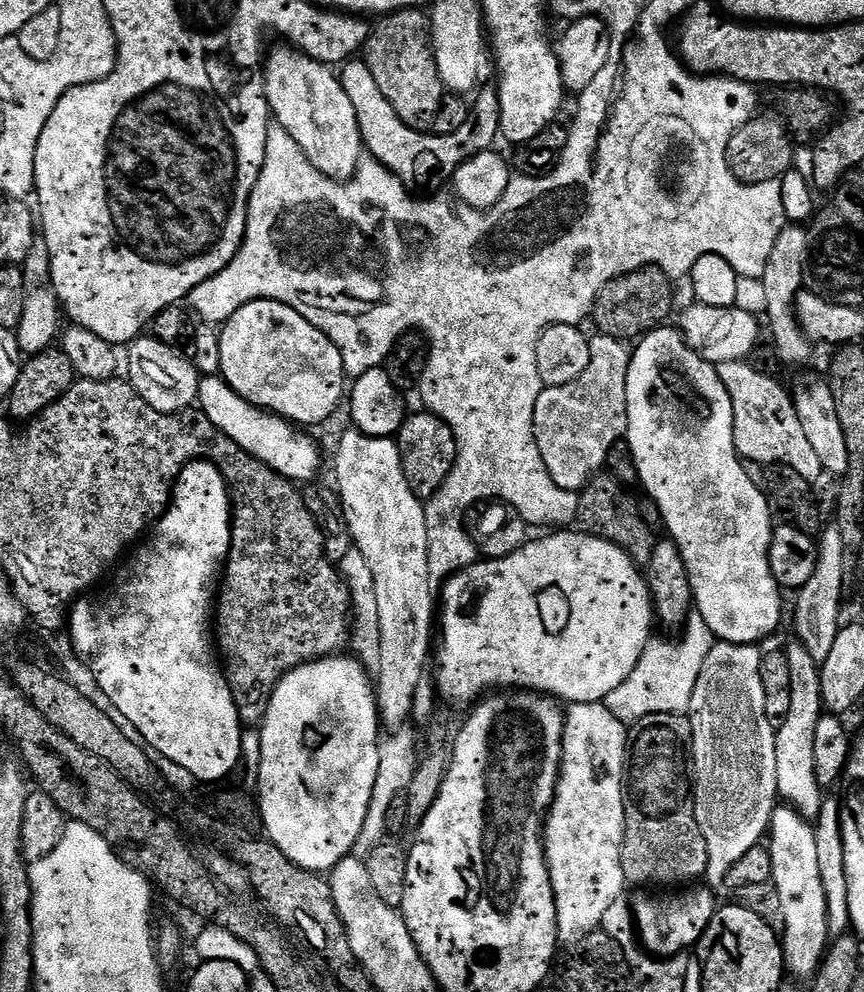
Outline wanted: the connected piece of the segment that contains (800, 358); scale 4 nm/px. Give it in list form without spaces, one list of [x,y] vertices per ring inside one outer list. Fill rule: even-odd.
[[[785,226],[770,250],[766,270],[762,277],[762,287],[766,290],[763,307],[768,311],[768,324],[772,327],[772,340],[780,351],[780,356],[788,364],[804,364],[812,356],[814,345],[808,335],[800,329],[796,317],[796,296],[805,287],[804,267],[808,264],[809,233],[800,226]]]

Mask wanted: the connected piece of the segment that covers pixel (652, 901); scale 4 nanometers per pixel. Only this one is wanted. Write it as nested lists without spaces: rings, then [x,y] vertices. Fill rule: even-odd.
[[[692,886],[681,896],[640,896],[631,901],[632,914],[640,943],[651,955],[657,958],[679,956],[691,946],[699,945],[704,931],[716,916],[718,903],[712,897],[713,889],[708,886]]]

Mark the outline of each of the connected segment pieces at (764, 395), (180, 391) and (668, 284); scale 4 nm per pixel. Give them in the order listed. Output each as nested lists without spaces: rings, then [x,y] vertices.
[[[737,362],[735,364],[718,364],[716,365],[716,373],[718,378],[722,378],[722,386],[726,386],[726,390],[730,394],[730,402],[734,406],[734,442],[736,443],[736,453],[745,461],[753,460],[756,466],[766,464],[785,464],[794,470],[798,470],[798,474],[802,474],[802,478],[813,482],[819,481],[819,476],[825,475],[822,462],[818,462],[818,454],[814,454],[814,446],[810,446],[810,442],[806,439],[806,430],[802,430],[802,422],[796,413],[796,406],[793,397],[788,396],[788,392],[776,380],[771,380],[764,372],[759,372],[756,368],[751,368],[751,363]]]
[[[151,334],[141,335],[133,340],[127,345],[126,352],[126,379],[146,403],[154,406],[154,410],[182,412],[191,409],[197,403],[202,377],[187,355],[166,346]]]
[[[651,266],[616,276],[596,299],[594,321],[600,327],[597,329],[615,340],[639,341],[667,321],[664,319],[672,312],[672,284],[673,277],[667,276],[661,268]]]

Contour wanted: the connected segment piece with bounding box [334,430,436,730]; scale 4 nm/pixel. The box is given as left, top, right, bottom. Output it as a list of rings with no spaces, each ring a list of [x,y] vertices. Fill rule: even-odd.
[[[348,430],[348,433],[340,440],[340,449],[336,452],[336,481],[335,487],[343,497],[344,507],[348,527],[352,530],[355,547],[361,556],[368,559],[370,571],[374,576],[374,589],[376,593],[377,622],[379,622],[379,640],[380,640],[380,672],[376,677],[376,706],[380,710],[380,718],[383,727],[388,730],[403,729],[408,724],[407,720],[412,716],[412,703],[417,703],[416,686],[420,681],[422,672],[426,669],[428,662],[428,642],[432,636],[434,638],[434,621],[436,618],[436,601],[434,602],[434,587],[429,580],[429,543],[426,533],[426,514],[424,513],[424,504],[410,490],[406,482],[406,474],[402,470],[400,461],[400,451],[396,445],[395,439],[385,438],[383,436],[367,436],[355,430]]]

